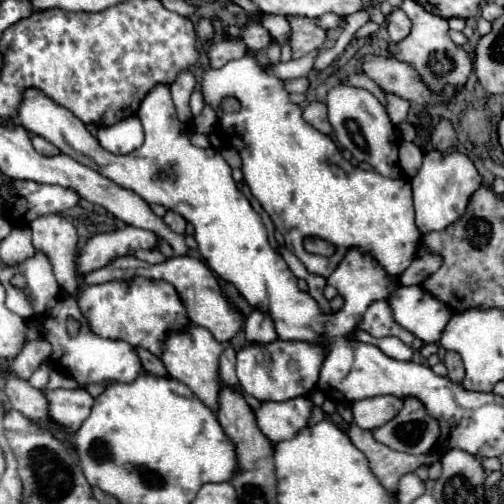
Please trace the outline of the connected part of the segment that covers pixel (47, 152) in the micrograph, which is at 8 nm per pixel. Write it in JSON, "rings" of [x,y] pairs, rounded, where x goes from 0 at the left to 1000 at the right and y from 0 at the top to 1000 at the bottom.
{"rings":[[[71,266],[63,270],[63,290],[67,290],[67,298],[75,306],[87,306],[87,310],[111,310],[111,306],[119,306],[119,298],[111,290],[103,290],[95,278],[87,278],[87,274],[71,270]]]}

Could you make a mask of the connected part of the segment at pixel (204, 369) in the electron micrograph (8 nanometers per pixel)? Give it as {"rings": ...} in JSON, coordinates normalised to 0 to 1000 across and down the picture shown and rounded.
{"rings":[[[377,643],[369,659],[333,667],[325,702],[317,706],[317,714],[325,718],[333,746],[365,758],[421,817],[433,817],[433,782],[440,770],[437,742],[433,742],[433,714],[437,714],[440,694],[444,694],[444,687],[433,683],[413,655]]]}

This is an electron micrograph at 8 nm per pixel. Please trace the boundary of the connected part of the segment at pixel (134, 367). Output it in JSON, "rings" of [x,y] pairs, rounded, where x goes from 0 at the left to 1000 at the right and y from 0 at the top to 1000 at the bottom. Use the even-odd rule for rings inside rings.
{"rings":[[[119,591],[119,599],[99,615],[99,623],[87,631],[87,671],[103,683],[103,722],[123,730],[159,766],[171,766],[175,758],[262,758],[262,750],[282,738],[282,722],[266,687],[246,675],[214,675],[187,663],[159,607],[151,603],[151,591]],[[139,627],[159,639],[159,663],[151,671],[139,671],[131,659],[131,635]]]}

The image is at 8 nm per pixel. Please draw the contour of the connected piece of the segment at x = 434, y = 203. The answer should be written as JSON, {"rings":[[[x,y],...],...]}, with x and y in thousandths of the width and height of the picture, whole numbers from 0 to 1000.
{"rings":[[[853,298],[841,306],[837,333],[813,357],[813,365],[821,385],[825,448],[837,464],[845,464],[861,456],[881,456],[897,440],[905,440],[921,425],[937,385],[960,369],[960,357],[940,321],[921,302],[897,298],[893,306],[877,306],[869,298]]]}

